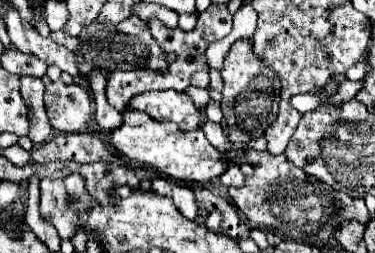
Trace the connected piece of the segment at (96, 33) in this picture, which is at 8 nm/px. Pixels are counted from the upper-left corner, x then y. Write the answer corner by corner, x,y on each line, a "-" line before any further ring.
130,16
122,24
116,24
116,26
102,26
102,24
92,22
90,28
86,28
86,32
82,32
80,38
84,40
80,54
86,56
86,60
82,62
82,76
88,76
88,72
96,66
108,68
108,70
148,68
154,72
166,72
166,68
168,68
166,52
152,38
148,22
138,16

